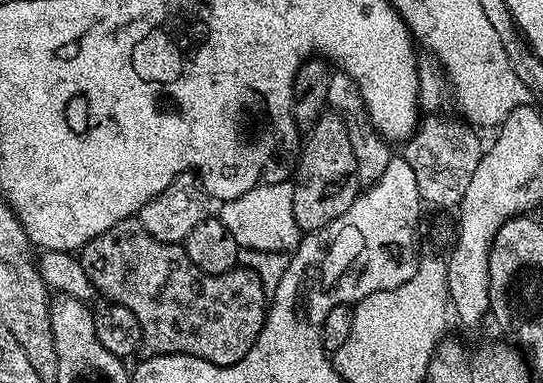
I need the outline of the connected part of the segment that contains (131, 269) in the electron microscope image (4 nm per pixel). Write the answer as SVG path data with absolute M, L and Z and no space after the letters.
M137 218L120 221L100 233L100 237L88 241L81 249L80 258L88 281L92 281L99 296L104 295L110 303L119 303L136 313L142 330L140 347L147 356L191 355L212 365L236 365L252 349L266 323L268 292L256 272L236 265L219 275L203 275L187 257L185 246L156 241Z

